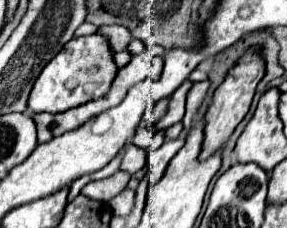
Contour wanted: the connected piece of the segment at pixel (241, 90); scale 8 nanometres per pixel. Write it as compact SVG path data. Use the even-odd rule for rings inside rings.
M256 50L244 54L238 60L238 64L228 72L226 80L214 92L212 104L208 106L208 112L204 116L204 142L202 142L200 160L206 160L212 154L216 154L226 144L226 140L232 136L238 122L250 110L250 104L252 104L252 98L254 98L254 92L256 92L256 84L262 80L262 76L264 76L264 60L256 54Z

